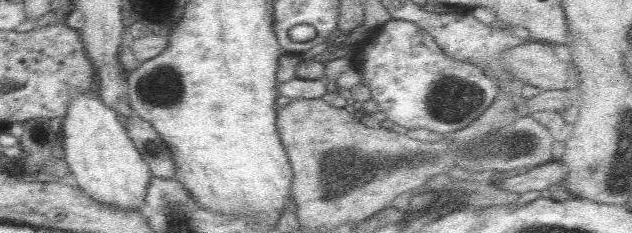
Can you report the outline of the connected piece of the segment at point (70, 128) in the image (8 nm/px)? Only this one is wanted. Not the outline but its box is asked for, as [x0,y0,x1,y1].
[60,91,153,210]

